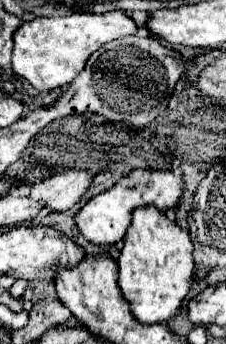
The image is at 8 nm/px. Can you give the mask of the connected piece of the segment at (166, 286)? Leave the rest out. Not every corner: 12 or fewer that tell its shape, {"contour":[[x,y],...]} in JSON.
{"contour":[[133,211],[119,287],[141,323],[169,321],[195,277],[189,235]]}

